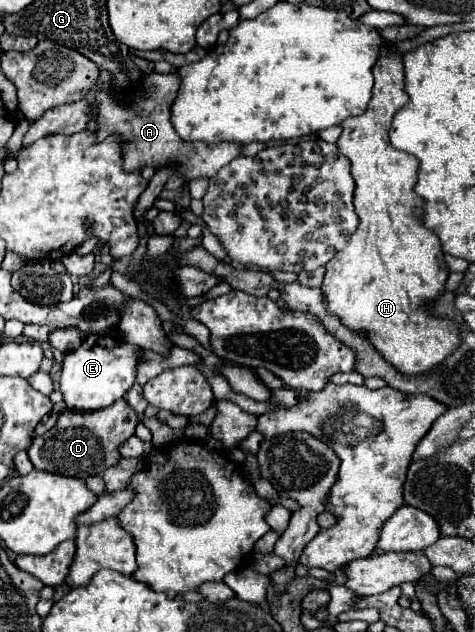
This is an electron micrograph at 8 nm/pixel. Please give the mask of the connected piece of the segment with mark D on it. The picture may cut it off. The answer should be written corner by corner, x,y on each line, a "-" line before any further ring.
116,401
110,409
100,409
94,413
80,413
80,411
64,411
58,417
58,423
40,437
34,437
28,457
34,469
50,471
66,477
86,479
92,475
102,475
108,467
116,465
120,457
120,443
134,435
134,427
138,425
138,417
126,401

